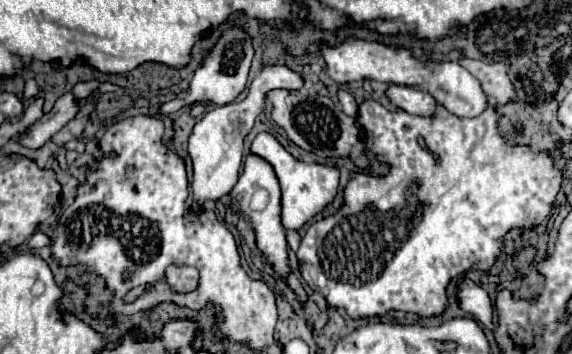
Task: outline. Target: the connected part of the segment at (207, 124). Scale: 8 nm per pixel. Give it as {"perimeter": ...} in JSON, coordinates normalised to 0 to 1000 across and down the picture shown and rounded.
{"perimeter":[[[469,184],[451,201],[437,234],[434,274],[423,291],[395,291],[364,314],[336,364],[329,393],[329,432],[336,444],[336,596],[353,596],[353,573],[364,562],[385,562],[406,540],[416,511],[416,483],[423,472],[423,404],[437,376],[448,331],[458,319],[462,274],[469,251],[528,251],[528,206],[507,195],[503,184]]]}

